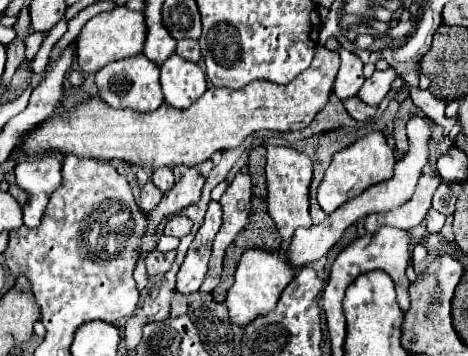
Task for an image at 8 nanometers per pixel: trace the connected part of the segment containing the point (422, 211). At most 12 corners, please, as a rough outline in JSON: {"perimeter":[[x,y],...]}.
{"perimeter":[[423,174],[409,202],[365,218],[373,234],[381,226],[411,230],[421,224],[439,186],[437,176]]}

